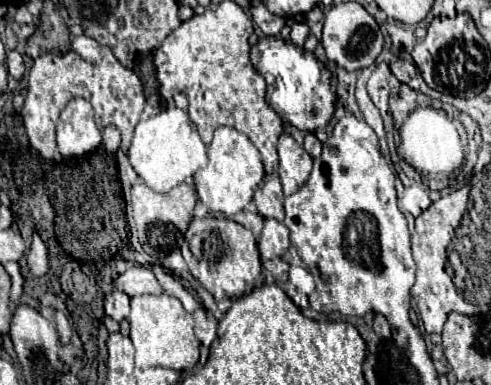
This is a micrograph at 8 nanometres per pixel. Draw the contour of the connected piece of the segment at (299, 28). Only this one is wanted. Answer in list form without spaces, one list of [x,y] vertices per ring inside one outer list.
[[[287,19],[287,25],[291,27],[291,41],[301,47],[309,35],[309,25],[307,23],[297,23],[293,19]]]

